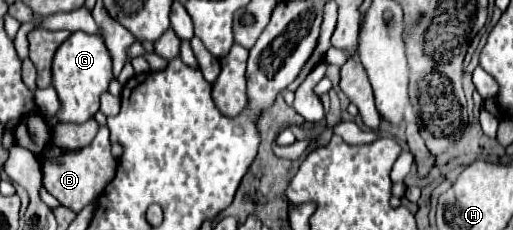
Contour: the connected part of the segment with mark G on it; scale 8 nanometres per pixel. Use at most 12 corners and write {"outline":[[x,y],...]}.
{"outline":[[72,33],[54,55],[62,109],[84,123],[100,107],[112,59],[98,35]]}

